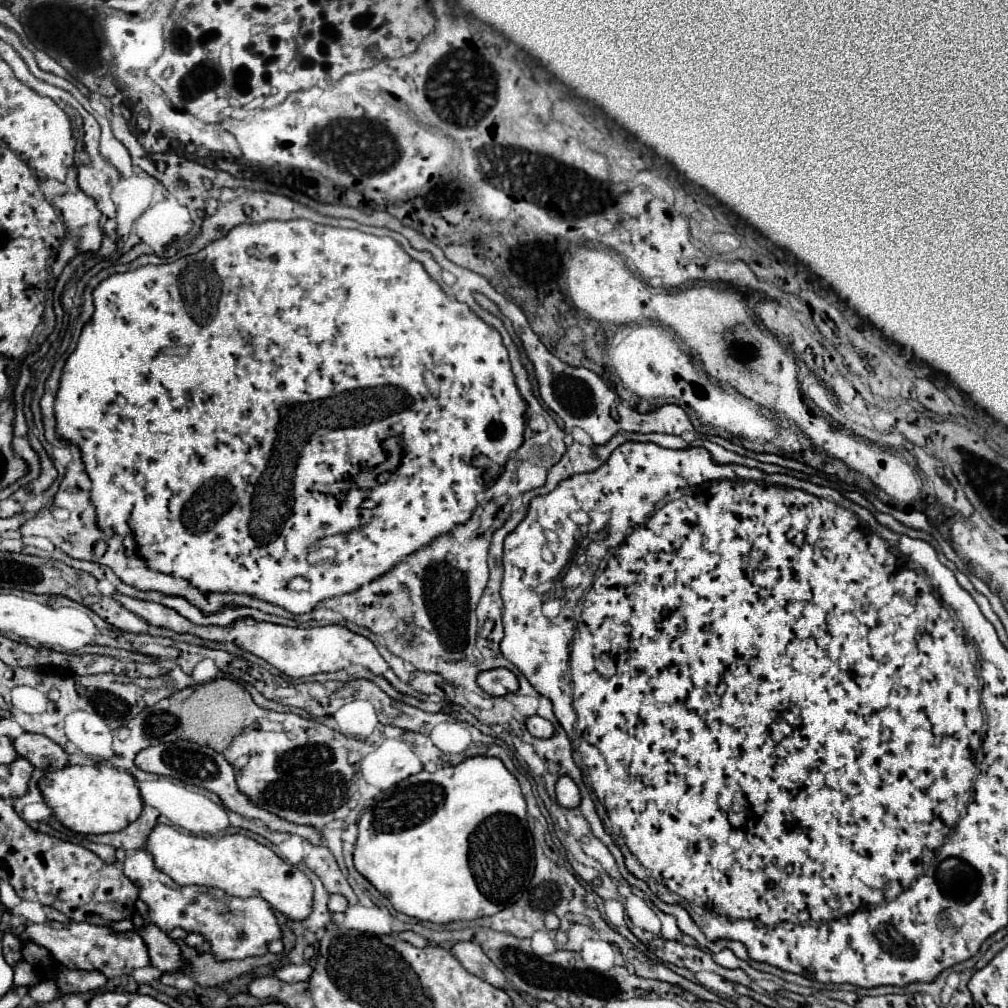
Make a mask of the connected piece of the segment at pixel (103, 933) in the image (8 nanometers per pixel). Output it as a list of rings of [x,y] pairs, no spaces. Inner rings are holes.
[[[46,921],[42,925],[26,923],[26,937],[48,949],[50,955],[64,967],[68,969],[80,969],[80,971],[100,971],[108,979],[130,973],[132,969],[146,967],[150,965],[148,959],[148,949],[144,941],[140,939],[138,933],[116,933],[110,927],[100,927],[100,925],[90,925],[90,923],[56,923],[56,921]]]

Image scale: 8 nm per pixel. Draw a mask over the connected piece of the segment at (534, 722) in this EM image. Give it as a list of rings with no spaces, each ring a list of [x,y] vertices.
[[[538,715],[528,717],[528,721],[526,721],[526,729],[528,729],[534,737],[538,737],[538,739],[550,739],[550,737],[554,735],[554,727],[552,727],[552,723],[546,721],[546,719],[542,719],[542,717],[538,717]]]

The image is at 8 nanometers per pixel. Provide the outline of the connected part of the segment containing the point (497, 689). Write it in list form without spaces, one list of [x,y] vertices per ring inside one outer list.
[[[490,669],[478,675],[478,685],[492,697],[506,697],[518,691],[518,679],[508,669]]]

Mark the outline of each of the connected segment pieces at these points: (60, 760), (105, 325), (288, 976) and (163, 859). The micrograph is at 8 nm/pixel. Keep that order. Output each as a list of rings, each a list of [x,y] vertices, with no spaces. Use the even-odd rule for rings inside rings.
[[[22,733],[20,737],[12,739],[12,745],[20,757],[28,759],[34,767],[42,771],[54,771],[68,765],[66,751],[44,735]]]
[[[308,219],[244,223],[234,227],[228,235],[206,245],[200,253],[192,253],[190,257],[180,257],[178,261],[168,265],[144,265],[126,273],[114,273],[94,289],[92,297],[92,319],[82,327],[74,355],[66,359],[66,365],[62,369],[62,387],[54,401],[56,433],[64,443],[72,443],[80,449],[84,469],[92,481],[90,501],[96,507],[98,527],[110,529],[112,533],[120,533],[122,537],[126,537],[128,541],[124,541],[124,545],[128,557],[140,557],[154,571],[186,579],[202,595],[246,593],[250,597],[278,605],[294,615],[300,615],[312,611],[320,601],[328,597],[354,593],[370,581],[388,573],[402,561],[402,557],[416,553],[418,549],[430,545],[436,537],[452,533],[456,525],[466,523],[476,509],[476,495],[486,491],[490,483],[486,479],[488,473],[484,471],[484,467],[476,467],[474,463],[486,457],[492,463],[502,463],[504,467],[510,459],[510,453],[518,451],[518,447],[522,445],[526,427],[524,413],[528,403],[516,387],[514,373],[508,361],[508,351],[502,343],[500,333],[492,325],[484,323],[474,311],[470,311],[468,305],[450,299],[442,291],[442,287],[428,275],[424,265],[420,261],[414,261],[392,237],[376,237],[356,229],[318,225]],[[430,369],[440,381],[438,399],[434,399],[424,385],[424,371]],[[410,419],[414,425],[410,427],[410,433],[402,437],[402,465],[396,473],[380,474],[377,477],[379,485],[366,492],[371,498],[380,498],[378,509],[358,509],[360,499],[364,497],[362,491],[350,489],[344,499],[334,493],[318,493],[318,483],[330,485],[340,479],[348,481],[358,475],[360,463],[388,457],[388,453],[382,449],[382,443],[390,435],[402,435],[402,429],[406,429],[406,421]],[[322,523],[328,523],[328,527],[322,529]],[[358,525],[362,525],[360,531],[344,535],[348,529]],[[322,545],[336,549],[336,557],[330,559],[328,575],[320,575],[320,563],[310,565],[306,559],[308,547],[316,549]],[[298,575],[310,579],[312,589],[308,593],[294,593],[286,587],[288,581]]]
[[[284,965],[280,969],[276,969],[274,977],[286,981],[286,983],[298,983],[298,981],[308,981],[312,975],[312,967],[310,965]]]
[[[156,825],[144,845],[154,857],[156,869],[166,873],[178,885],[206,885],[222,889],[232,897],[262,897],[276,911],[288,919],[302,921],[312,911],[312,883],[310,879],[284,859],[280,859],[272,849],[260,845],[240,833],[222,837],[200,837],[176,831],[172,825]]]

